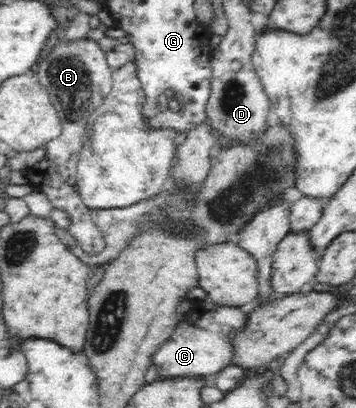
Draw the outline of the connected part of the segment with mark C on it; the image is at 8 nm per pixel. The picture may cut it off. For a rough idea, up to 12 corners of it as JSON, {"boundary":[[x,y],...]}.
{"boundary":[[216,305],[153,353],[159,379],[231,365],[247,313]]}

